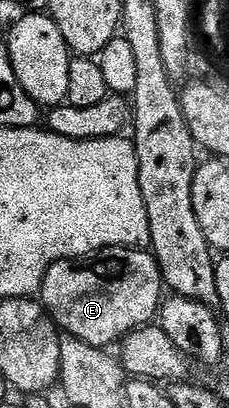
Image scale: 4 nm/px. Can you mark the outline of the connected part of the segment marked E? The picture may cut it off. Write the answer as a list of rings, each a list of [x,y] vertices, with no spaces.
[[[105,248],[89,258],[66,258],[54,262],[45,272],[41,305],[62,333],[77,336],[77,340],[85,340],[85,344],[111,348],[115,341],[116,345],[133,331],[152,325],[156,321],[164,297],[163,277],[158,264],[155,263],[154,254],[146,249]]]

